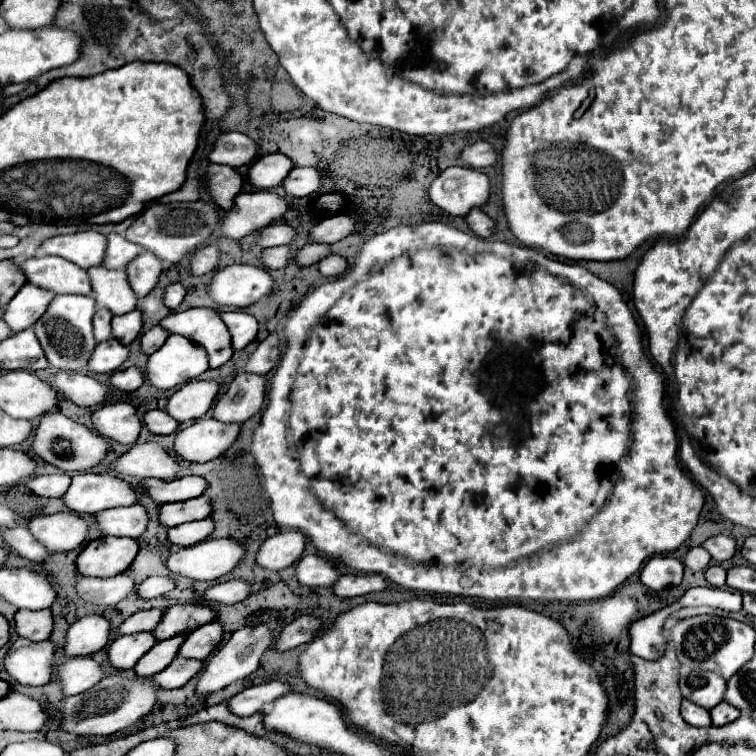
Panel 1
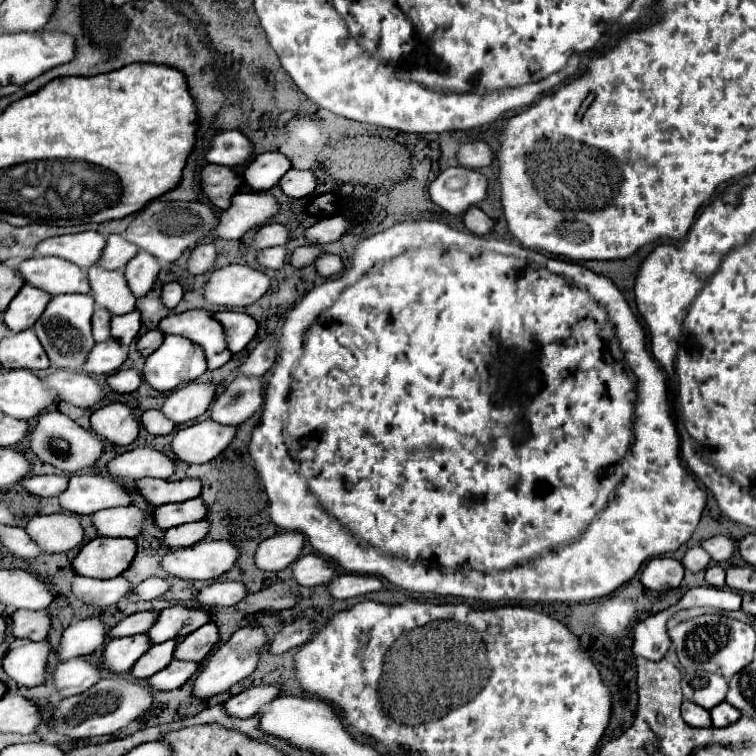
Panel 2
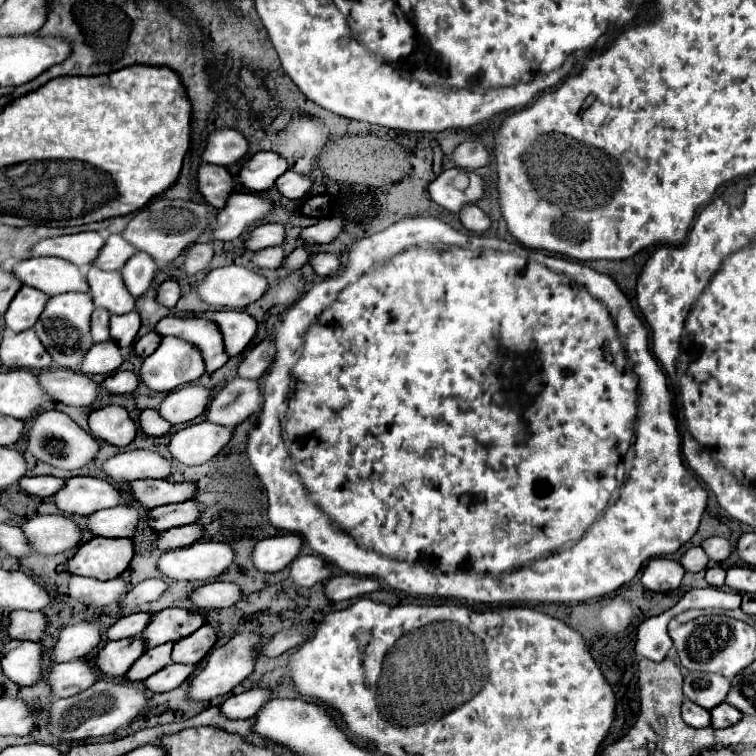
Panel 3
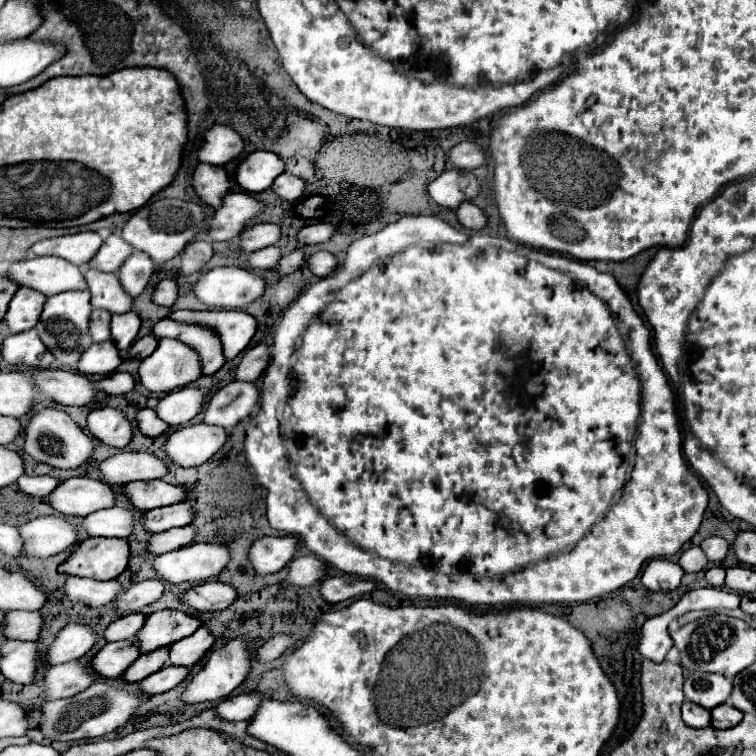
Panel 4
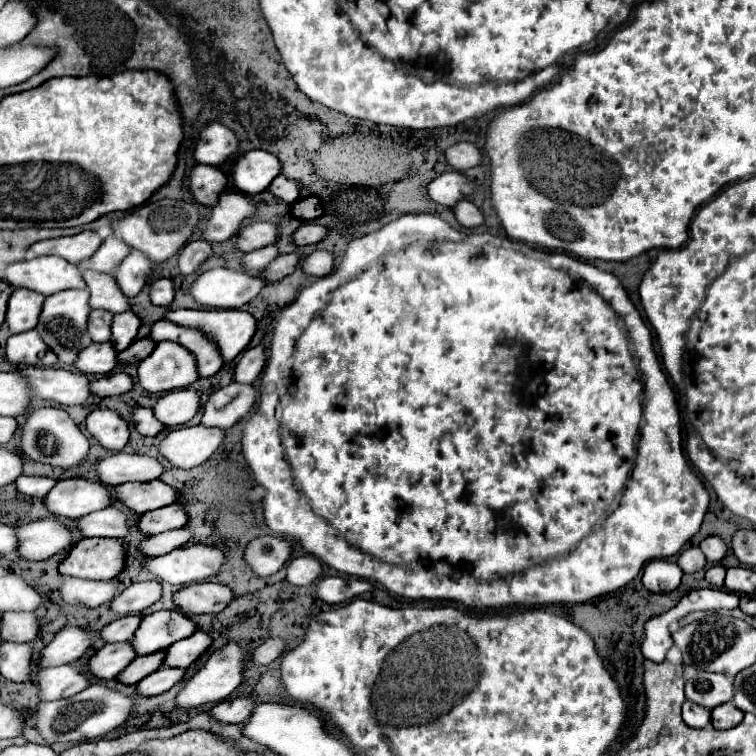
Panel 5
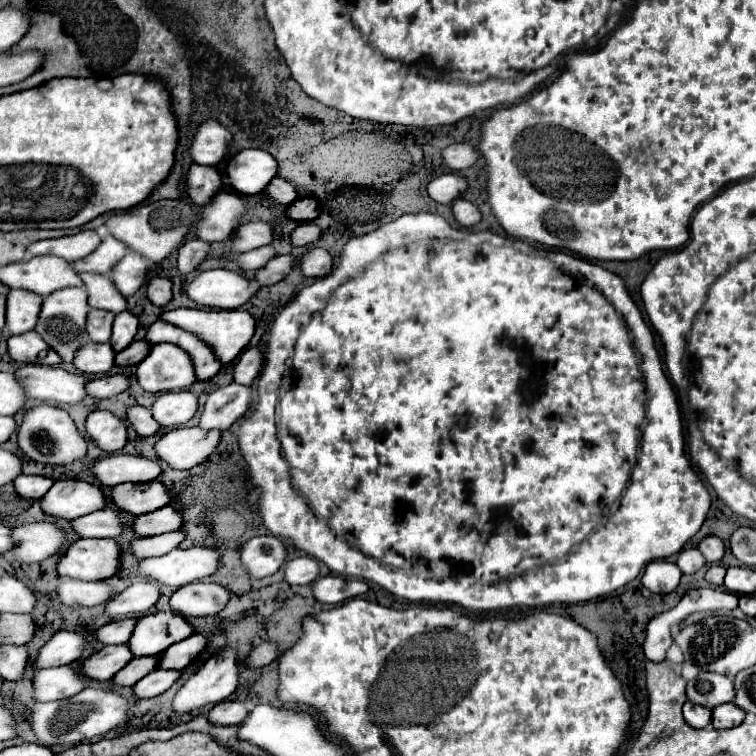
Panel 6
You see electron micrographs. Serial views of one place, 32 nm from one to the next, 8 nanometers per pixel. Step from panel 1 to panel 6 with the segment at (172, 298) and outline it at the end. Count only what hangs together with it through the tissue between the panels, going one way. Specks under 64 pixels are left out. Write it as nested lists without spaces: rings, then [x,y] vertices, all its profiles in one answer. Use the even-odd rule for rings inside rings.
[[[154,276],[154,278],[148,282],[146,296],[148,296],[148,300],[150,300],[154,306],[164,306],[164,304],[172,298],[172,282],[170,282],[168,278]]]

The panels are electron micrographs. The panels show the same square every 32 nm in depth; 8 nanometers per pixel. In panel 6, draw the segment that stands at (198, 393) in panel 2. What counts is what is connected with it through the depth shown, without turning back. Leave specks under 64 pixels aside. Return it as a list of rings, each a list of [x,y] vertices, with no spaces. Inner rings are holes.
[[[188,390],[166,392],[152,404],[154,420],[164,428],[174,428],[178,424],[188,422],[196,414],[198,402],[196,396]]]

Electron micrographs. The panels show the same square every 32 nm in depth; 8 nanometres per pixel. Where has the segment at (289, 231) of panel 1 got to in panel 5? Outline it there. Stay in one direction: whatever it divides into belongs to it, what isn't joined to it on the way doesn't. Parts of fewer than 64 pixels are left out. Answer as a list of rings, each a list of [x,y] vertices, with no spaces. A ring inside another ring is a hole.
[[[252,222],[248,226],[242,226],[236,240],[236,250],[240,252],[252,252],[258,248],[264,248],[268,244],[274,244],[278,236],[278,230],[270,222]]]

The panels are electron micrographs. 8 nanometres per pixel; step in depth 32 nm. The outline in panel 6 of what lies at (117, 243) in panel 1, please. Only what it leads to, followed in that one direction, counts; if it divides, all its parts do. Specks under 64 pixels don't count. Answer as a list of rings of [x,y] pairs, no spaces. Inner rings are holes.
[[[106,236],[92,254],[88,254],[88,256],[72,262],[72,268],[76,268],[76,272],[106,274],[126,254],[126,250],[128,248],[120,240],[116,240],[114,236]]]

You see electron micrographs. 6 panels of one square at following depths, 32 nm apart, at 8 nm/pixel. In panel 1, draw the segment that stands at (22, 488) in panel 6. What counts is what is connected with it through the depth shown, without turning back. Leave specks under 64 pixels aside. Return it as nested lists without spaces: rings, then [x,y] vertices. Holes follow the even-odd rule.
[[[54,474],[54,476],[34,476],[26,482],[26,486],[38,494],[38,496],[46,496],[46,498],[60,498],[68,486],[70,486],[70,476],[68,474]]]

